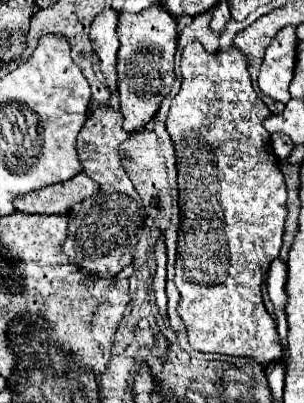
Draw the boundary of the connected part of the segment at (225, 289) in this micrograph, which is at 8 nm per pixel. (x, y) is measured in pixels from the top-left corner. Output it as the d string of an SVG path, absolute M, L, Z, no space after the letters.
M188 43L182 51L182 89L180 93L172 99L172 107L166 117L166 131L172 137L174 153L176 153L176 171L178 171L178 201L180 201L180 217L182 217L182 237L178 243L178 257L176 257L176 275L174 275L174 285L180 291L180 303L178 303L178 315L184 321L186 333L188 333L188 343L192 349L202 351L202 353L220 353L220 355L234 355L234 357L248 357L258 361L262 367L268 367L272 363L278 363L284 359L284 347L276 331L276 321L272 315L266 311L262 295L258 291L258 283L264 281L264 273L270 267L272 259L276 259L276 251L282 247L282 233L284 233L284 219L286 219L286 185L284 177L280 173L278 157L272 151L270 145L270 135L264 131L262 121L268 117L268 107L260 99L260 95L254 91L250 83L250 73L244 55L236 51L234 47L230 49L220 49L218 53L210 55L200 43Z

